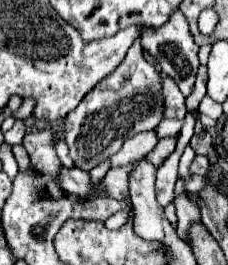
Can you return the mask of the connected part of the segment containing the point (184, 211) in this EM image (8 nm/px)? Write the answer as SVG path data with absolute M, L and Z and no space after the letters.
M186 196L174 198L174 204L176 204L176 212L178 212L178 228L176 228L178 236L188 242L188 230L192 228L192 224L202 222L200 220L200 208L194 206Z

